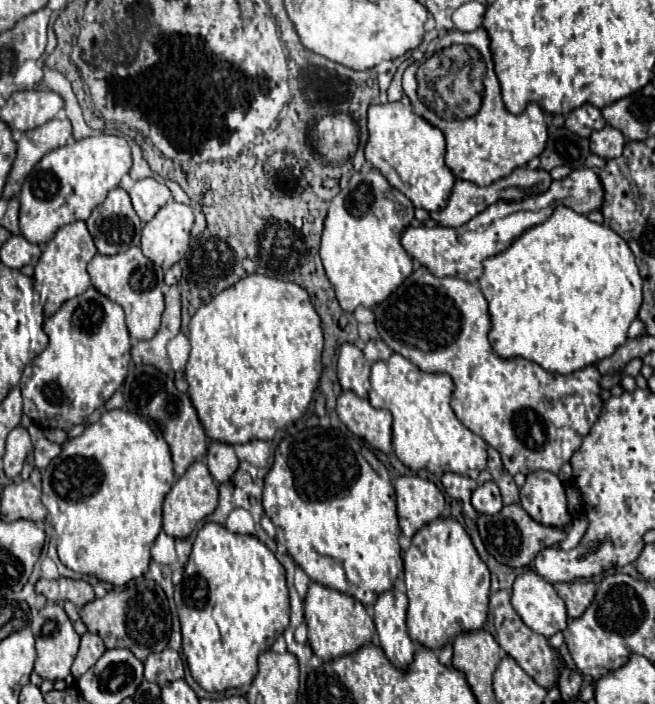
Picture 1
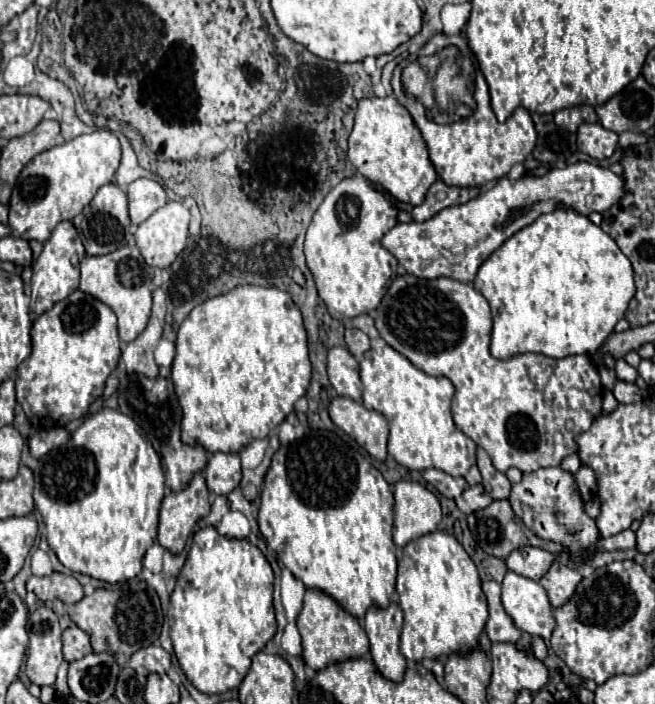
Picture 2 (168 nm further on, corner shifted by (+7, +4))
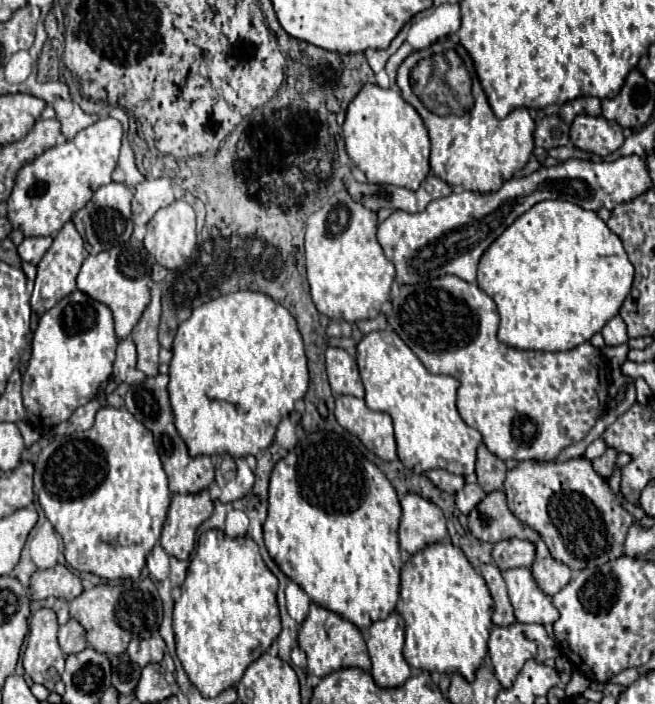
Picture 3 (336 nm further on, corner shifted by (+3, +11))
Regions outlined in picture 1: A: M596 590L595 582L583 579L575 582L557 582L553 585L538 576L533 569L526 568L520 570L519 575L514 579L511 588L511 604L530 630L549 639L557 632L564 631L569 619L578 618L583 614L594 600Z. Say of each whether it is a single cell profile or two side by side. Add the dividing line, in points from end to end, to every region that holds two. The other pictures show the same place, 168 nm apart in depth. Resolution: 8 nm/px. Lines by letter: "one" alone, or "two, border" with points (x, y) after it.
A: two, border (554, 585), (555, 592), (563, 601), (569, 618)

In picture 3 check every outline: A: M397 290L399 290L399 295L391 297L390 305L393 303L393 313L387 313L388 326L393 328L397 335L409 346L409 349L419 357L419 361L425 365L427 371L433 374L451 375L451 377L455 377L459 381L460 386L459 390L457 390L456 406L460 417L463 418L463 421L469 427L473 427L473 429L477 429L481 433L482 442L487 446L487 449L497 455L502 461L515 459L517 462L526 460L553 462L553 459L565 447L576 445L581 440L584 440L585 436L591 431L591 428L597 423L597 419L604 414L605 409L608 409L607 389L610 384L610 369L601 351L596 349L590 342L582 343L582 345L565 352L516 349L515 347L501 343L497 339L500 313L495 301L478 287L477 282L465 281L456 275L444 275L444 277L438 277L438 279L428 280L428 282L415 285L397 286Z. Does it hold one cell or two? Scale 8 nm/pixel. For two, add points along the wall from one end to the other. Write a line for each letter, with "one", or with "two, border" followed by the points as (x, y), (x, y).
A: one

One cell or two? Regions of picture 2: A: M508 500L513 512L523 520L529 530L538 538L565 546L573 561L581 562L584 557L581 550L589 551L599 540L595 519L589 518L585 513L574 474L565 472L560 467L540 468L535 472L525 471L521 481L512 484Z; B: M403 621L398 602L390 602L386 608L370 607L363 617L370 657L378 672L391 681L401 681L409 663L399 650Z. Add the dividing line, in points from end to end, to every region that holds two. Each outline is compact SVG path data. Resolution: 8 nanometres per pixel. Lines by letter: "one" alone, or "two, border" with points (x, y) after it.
A: one
B: one

